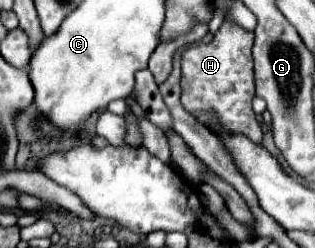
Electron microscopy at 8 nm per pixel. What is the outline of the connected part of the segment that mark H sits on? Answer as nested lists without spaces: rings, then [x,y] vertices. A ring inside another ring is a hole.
[[[224,21],[214,33],[214,39],[206,45],[188,47],[182,53],[182,107],[196,119],[200,113],[216,115],[216,121],[224,131],[236,131],[262,145],[262,127],[252,111],[254,99],[254,67],[252,67],[252,43],[254,33],[242,29],[232,21]]]

